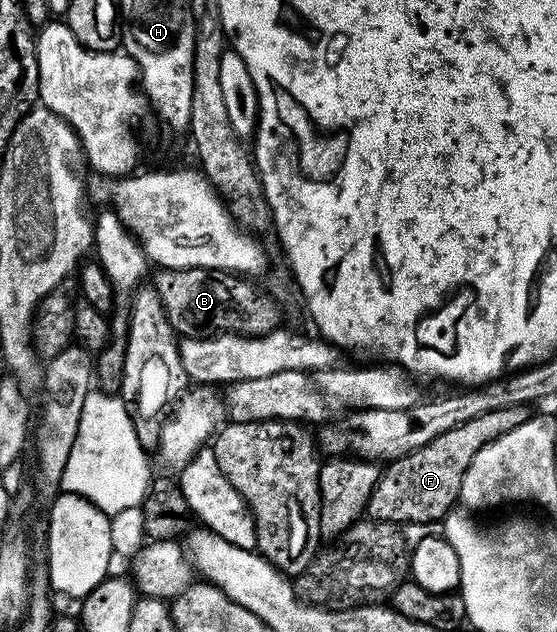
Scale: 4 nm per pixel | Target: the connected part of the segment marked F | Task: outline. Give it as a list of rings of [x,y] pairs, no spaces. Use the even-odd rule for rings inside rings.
[[[525,404],[490,409],[490,413],[473,417],[471,421],[466,421],[466,425],[454,425],[454,429],[442,433],[442,437],[434,437],[434,441],[422,445],[416,451],[391,460],[381,470],[374,493],[370,493],[367,518],[397,525],[441,522],[451,512],[448,510],[457,506],[462,477],[466,469],[470,469],[470,461],[474,461],[478,449],[510,433],[510,429],[518,429],[518,425],[522,425],[528,418],[530,411]]]

